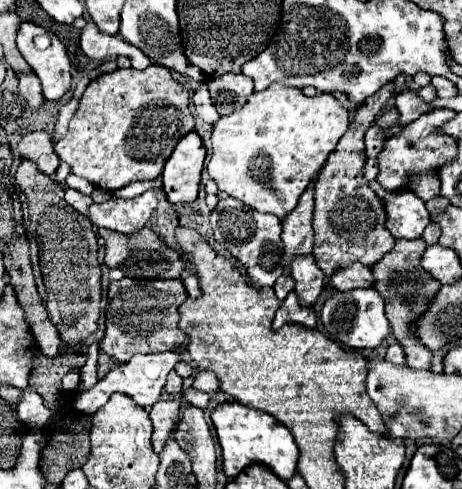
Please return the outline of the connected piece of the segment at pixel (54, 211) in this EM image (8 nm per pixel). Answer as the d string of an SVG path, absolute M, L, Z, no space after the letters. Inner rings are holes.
M22 160L16 170L16 182L20 184L26 200L28 200L28 212L30 212L30 226L28 232L36 240L40 248L40 272L46 286L46 310L50 316L50 322L56 326L62 342L66 344L64 350L72 350L72 346L82 344L88 336L96 332L98 316L100 316L100 264L98 264L98 242L96 232L86 216L76 212L66 200L64 200L64 188L56 184L52 178L42 174L32 160Z

